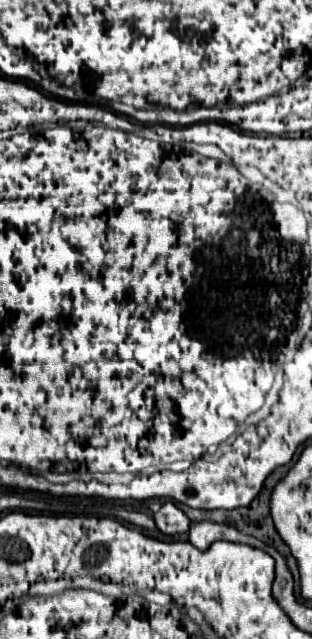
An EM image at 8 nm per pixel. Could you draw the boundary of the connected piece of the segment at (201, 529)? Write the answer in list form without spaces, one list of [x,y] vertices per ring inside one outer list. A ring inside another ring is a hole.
[[[194,522],[190,526],[188,532],[188,540],[198,548],[198,550],[206,550],[212,542],[216,540],[230,540],[230,542],[242,542],[242,544],[250,544],[254,548],[262,548],[264,550],[264,542],[260,542],[254,536],[246,536],[242,532],[238,532],[234,526],[228,524],[216,524],[216,522]]]

